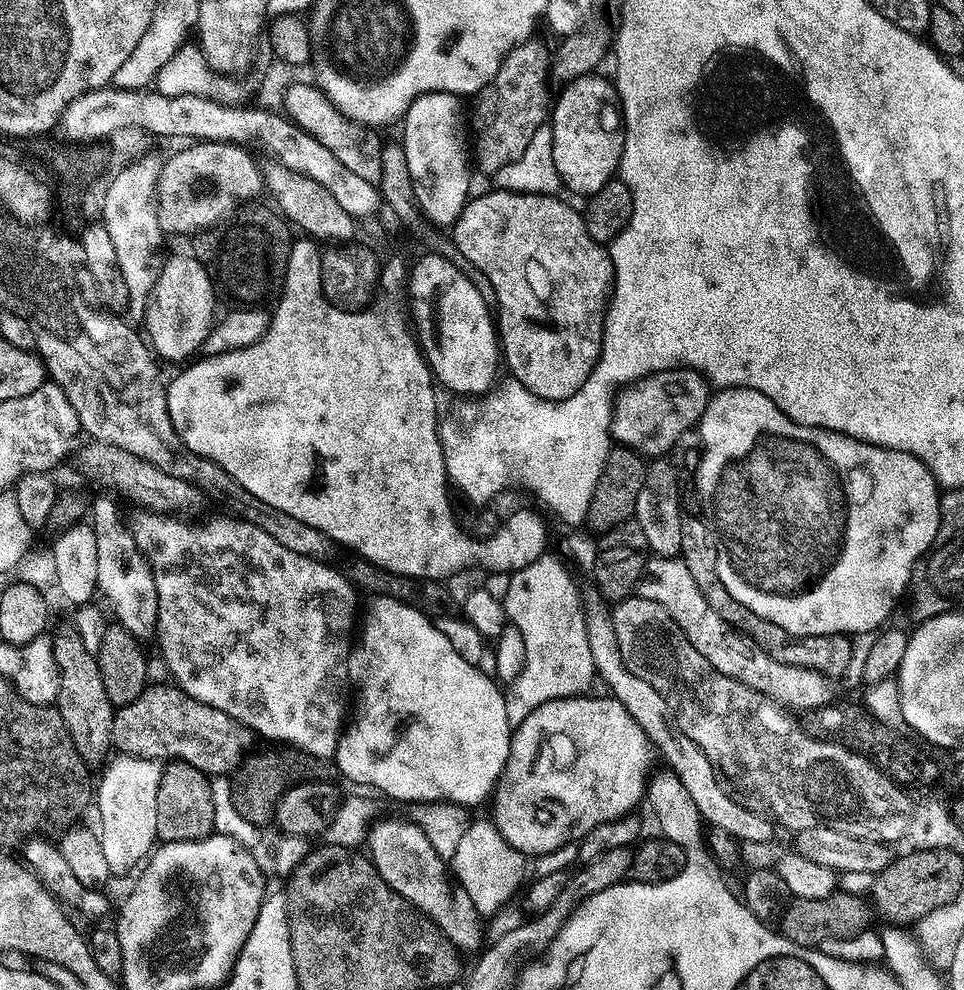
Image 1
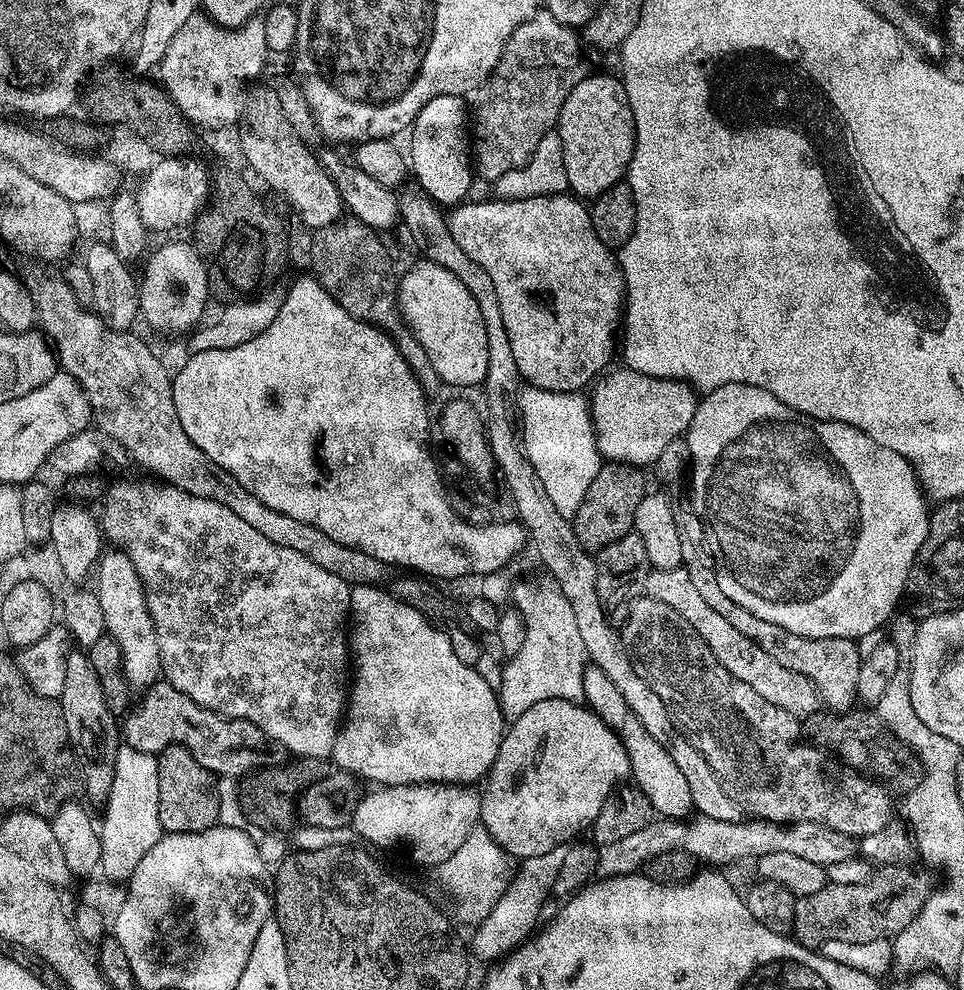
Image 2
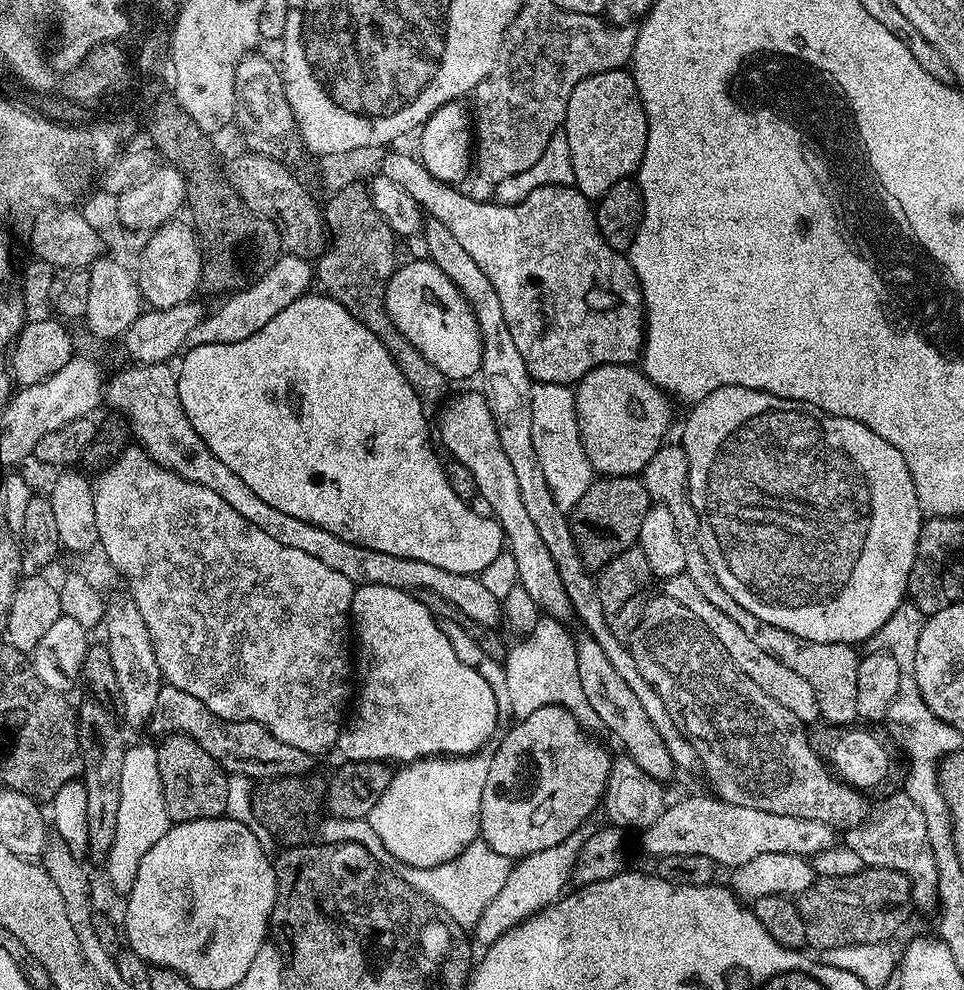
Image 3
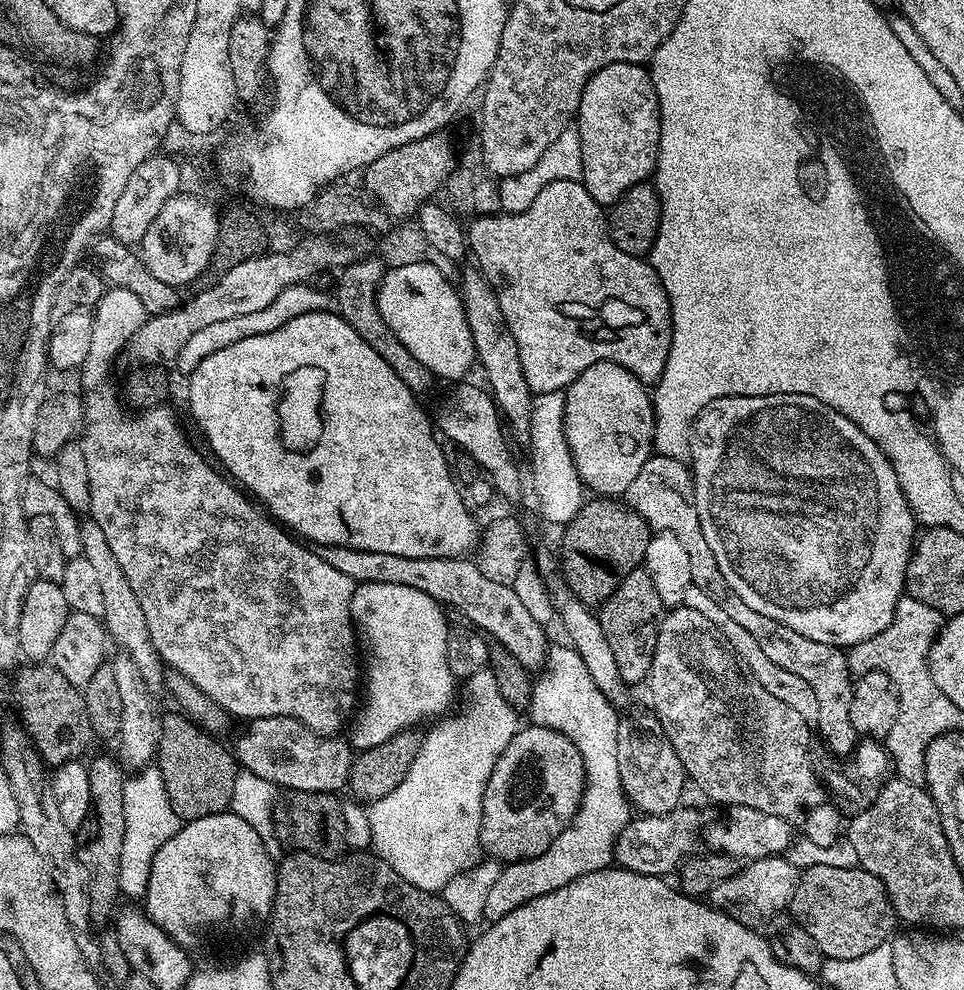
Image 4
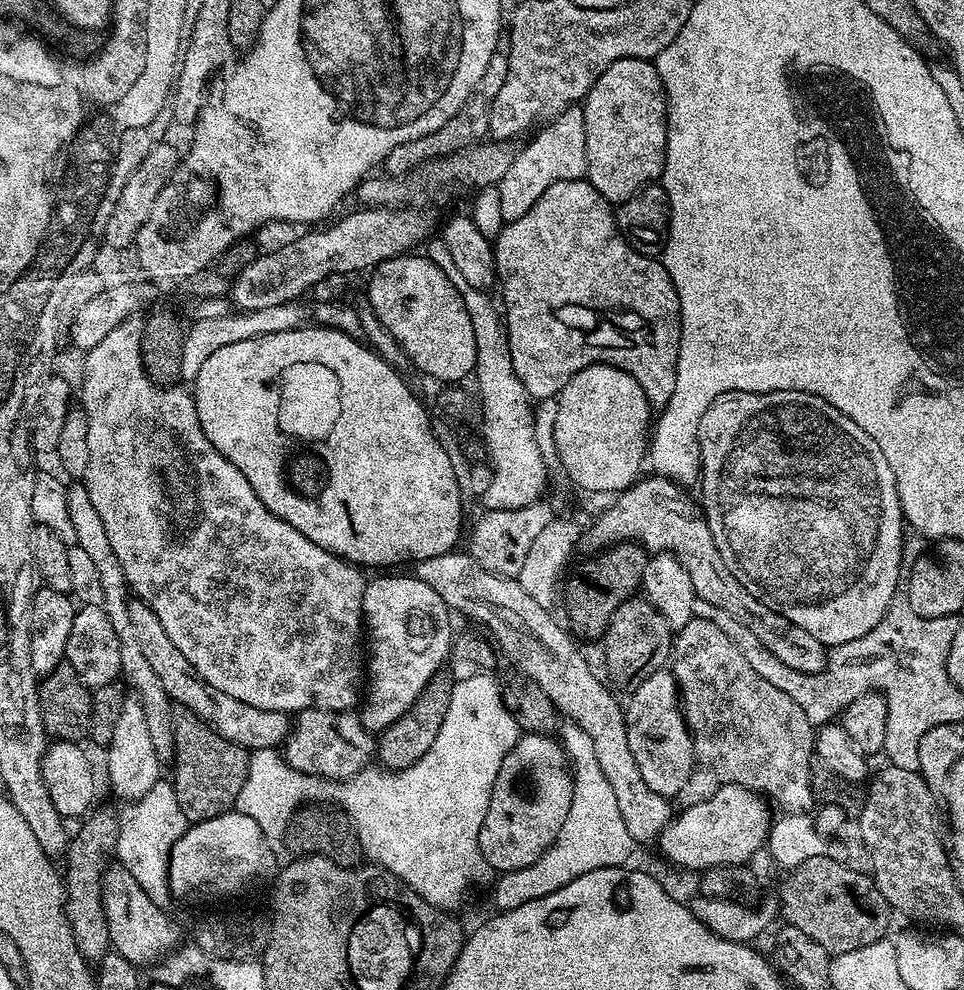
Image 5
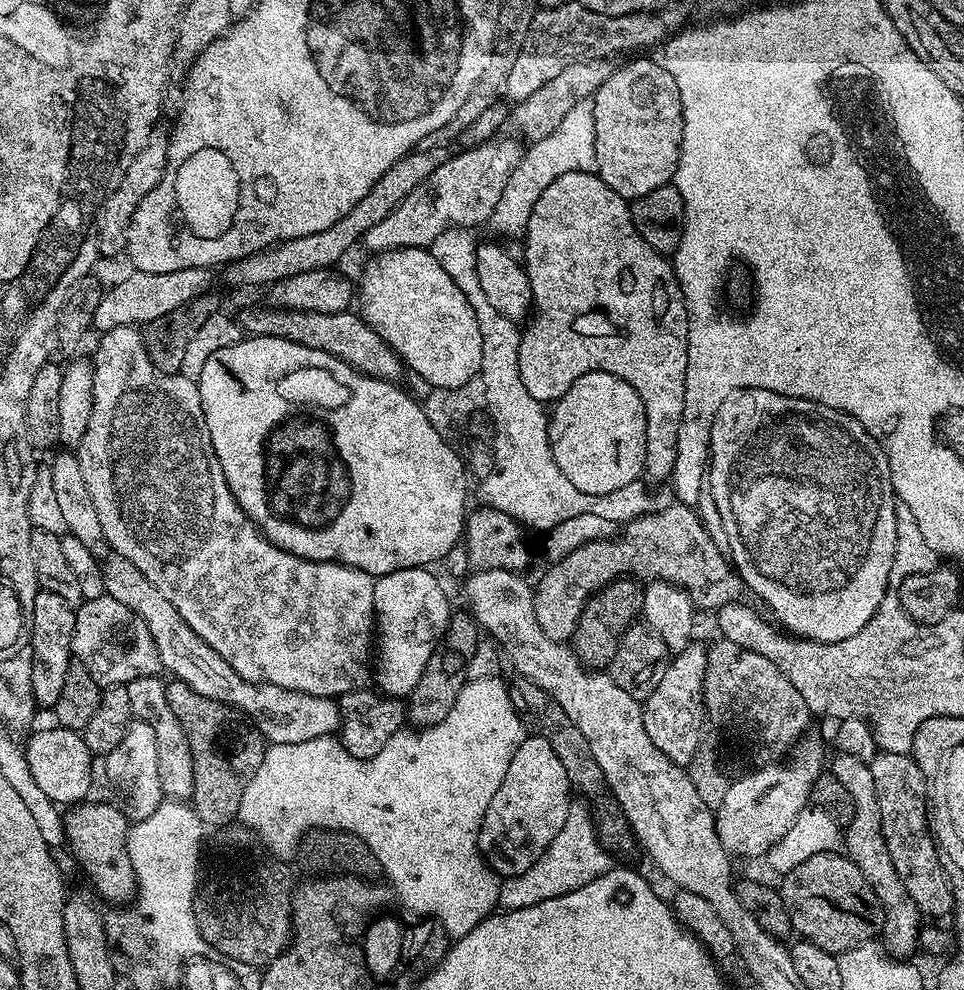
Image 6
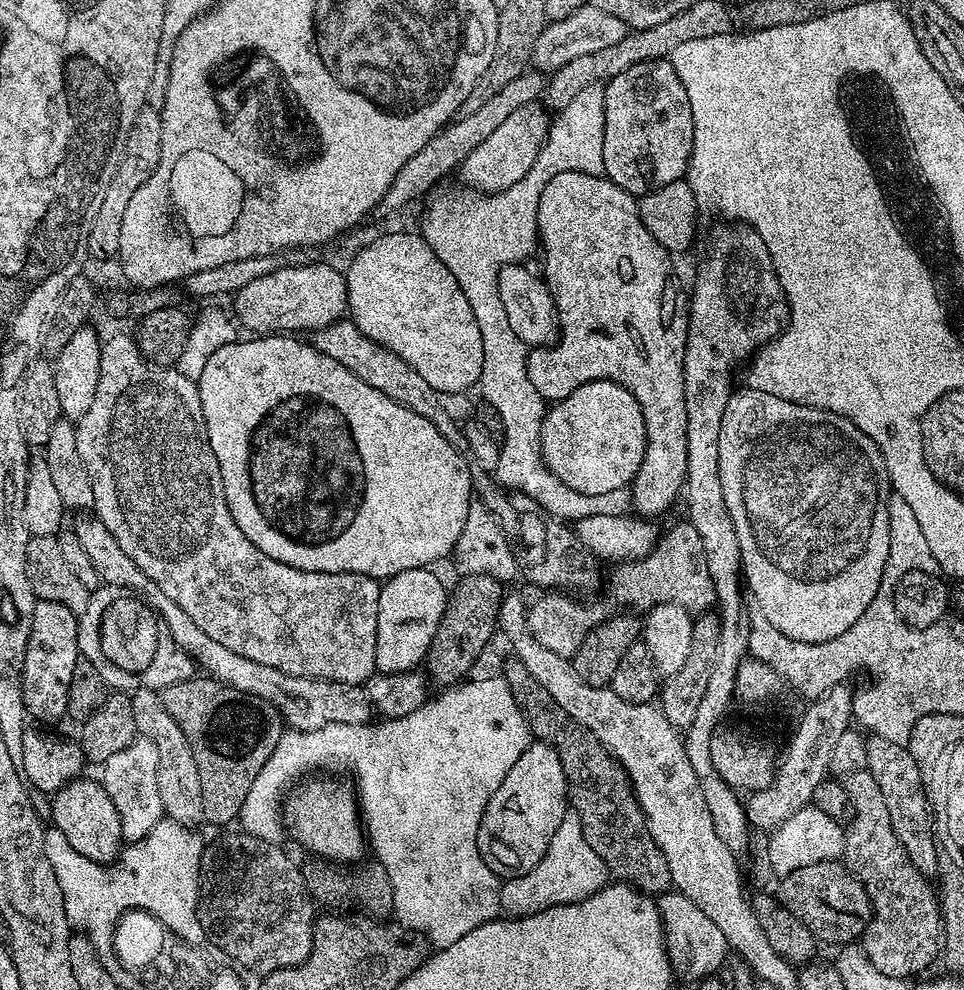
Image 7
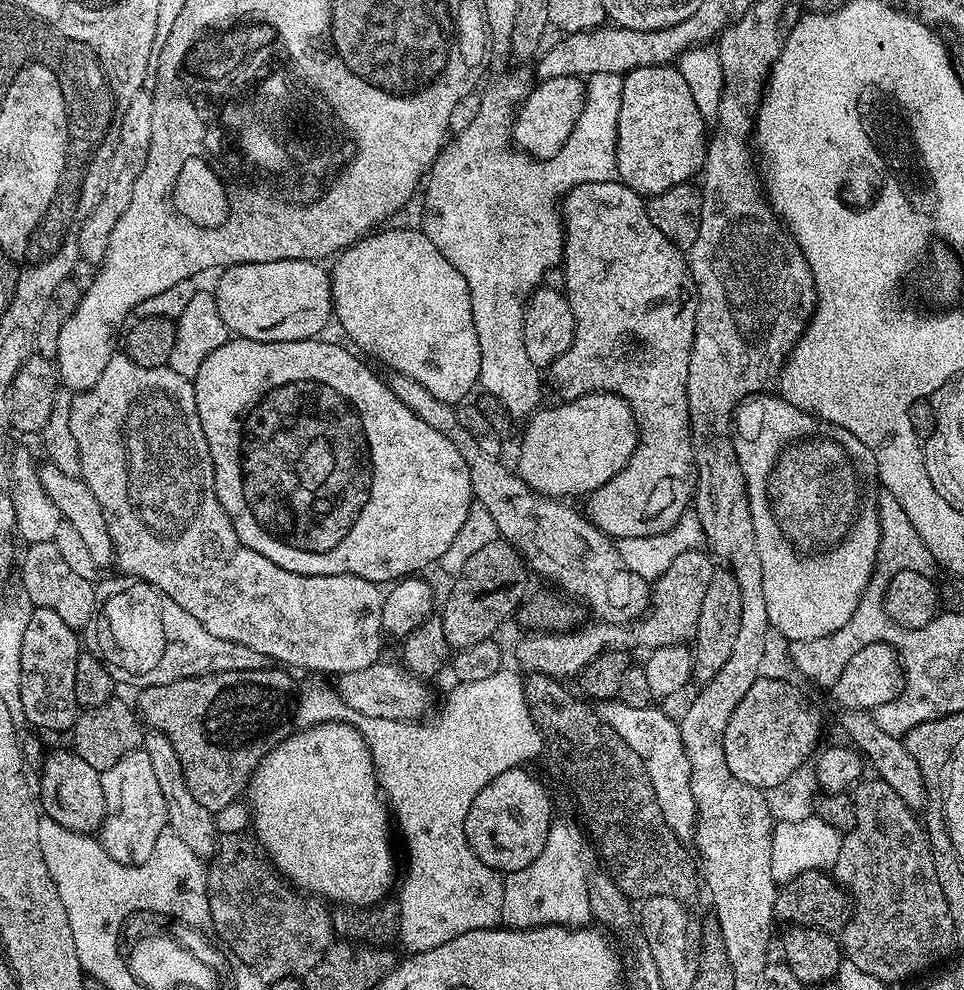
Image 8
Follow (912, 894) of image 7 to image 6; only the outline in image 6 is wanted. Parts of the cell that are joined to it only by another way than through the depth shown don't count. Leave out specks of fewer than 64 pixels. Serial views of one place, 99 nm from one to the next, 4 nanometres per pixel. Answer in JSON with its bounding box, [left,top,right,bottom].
[830,752,922,958]

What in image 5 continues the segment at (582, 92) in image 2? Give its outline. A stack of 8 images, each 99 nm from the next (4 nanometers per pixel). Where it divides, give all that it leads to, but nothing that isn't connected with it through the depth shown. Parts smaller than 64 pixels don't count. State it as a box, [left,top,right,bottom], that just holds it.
[582,58,668,206]

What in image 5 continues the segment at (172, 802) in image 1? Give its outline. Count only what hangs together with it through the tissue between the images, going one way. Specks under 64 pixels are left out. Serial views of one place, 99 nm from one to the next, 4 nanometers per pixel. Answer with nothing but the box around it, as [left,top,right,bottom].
[170,706,248,822]

